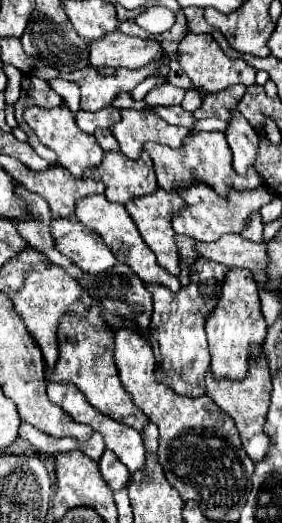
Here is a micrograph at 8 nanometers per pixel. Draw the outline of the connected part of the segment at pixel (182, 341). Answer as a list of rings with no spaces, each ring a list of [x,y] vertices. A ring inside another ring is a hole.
[[[201,257],[191,265],[189,285],[181,287],[177,293],[167,291],[167,287],[147,285],[155,305],[151,327],[149,327],[149,343],[157,359],[155,375],[159,381],[167,383],[179,395],[201,397],[205,393],[205,373],[209,371],[209,351],[207,351],[207,337],[205,337],[203,323],[211,307],[217,305],[217,297],[219,297],[219,289],[225,273],[227,273],[227,267],[219,263],[211,263]],[[207,281],[211,281],[211,285],[199,285]]]

